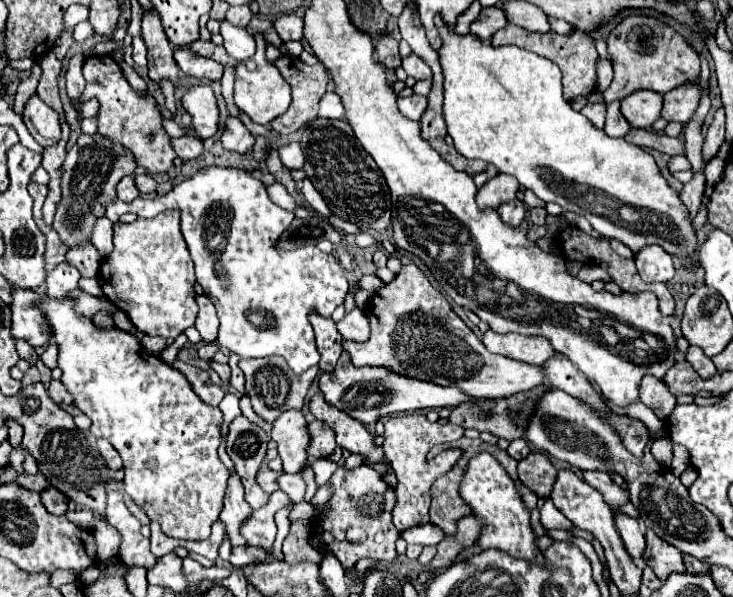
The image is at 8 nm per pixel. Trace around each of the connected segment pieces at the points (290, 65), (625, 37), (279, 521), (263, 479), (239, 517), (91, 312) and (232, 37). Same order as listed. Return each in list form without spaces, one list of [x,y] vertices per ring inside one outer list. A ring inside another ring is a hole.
[[[283,54],[283,56],[281,56],[279,60],[275,60],[273,64],[279,68],[281,76],[283,76],[283,78],[289,82],[289,86],[293,88],[293,102],[291,102],[289,110],[287,110],[285,114],[281,114],[279,118],[275,118],[275,122],[271,122],[271,128],[273,128],[273,130],[277,130],[279,134],[287,136],[287,134],[293,134],[293,132],[301,130],[307,122],[311,122],[311,120],[317,118],[319,100],[321,100],[321,96],[325,94],[325,88],[327,88],[329,78],[327,78],[327,70],[325,70],[325,66],[323,66],[321,62],[317,62],[315,66],[307,66],[307,64],[303,64],[299,58],[293,58],[293,56]]]
[[[631,14],[617,22],[605,42],[615,72],[611,86],[603,92],[605,102],[623,100],[625,96],[641,88],[665,94],[699,76],[699,54],[679,32],[657,18]]]
[[[285,507],[281,509],[279,512],[277,512],[274,516],[275,523],[277,525],[277,535],[275,542],[273,544],[273,548],[275,548],[275,552],[277,552],[277,560],[283,560],[282,544],[289,533],[289,514],[291,510],[292,507]]]
[[[261,466],[259,474],[257,474],[257,482],[259,482],[259,486],[263,488],[263,492],[271,494],[273,490],[277,490],[277,484],[275,484],[275,478],[277,478],[279,474],[281,474],[281,472],[273,472],[273,470],[269,470],[267,466]]]
[[[231,472],[227,490],[225,490],[225,498],[223,498],[223,512],[219,518],[225,524],[225,530],[227,530],[233,546],[245,544],[245,540],[239,534],[239,526],[251,512],[253,512],[253,508],[247,506],[247,502],[245,502],[245,492],[243,492],[243,484],[239,482],[239,474]]]
[[[79,288],[67,292],[67,296],[75,302],[75,312],[83,318],[93,318],[97,312],[107,312],[109,316],[115,316],[115,312],[117,312],[117,308],[111,306],[111,302],[107,302],[107,298],[89,296]]]
[[[227,20],[221,22],[221,36],[225,40],[225,50],[231,58],[235,60],[245,60],[251,58],[255,54],[255,40],[249,32],[245,32],[245,28],[239,26],[231,26]]]

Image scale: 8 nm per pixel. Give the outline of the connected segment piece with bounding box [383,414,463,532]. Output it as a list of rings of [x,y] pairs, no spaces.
[[[399,414],[391,416],[385,420],[385,444],[383,452],[385,458],[391,462],[395,474],[397,474],[397,506],[393,508],[393,524],[399,532],[405,532],[413,526],[427,524],[429,522],[429,488],[433,480],[441,474],[435,470],[425,468],[425,454],[435,446],[435,444],[445,444],[445,442],[455,442],[463,436],[463,428],[455,424],[433,424],[427,422],[423,414]]]

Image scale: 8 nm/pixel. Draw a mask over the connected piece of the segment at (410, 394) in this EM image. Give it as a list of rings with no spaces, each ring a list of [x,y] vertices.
[[[347,352],[341,354],[339,364],[333,372],[325,372],[319,378],[319,388],[329,404],[337,406],[339,410],[347,412],[351,418],[363,422],[363,424],[375,424],[377,420],[393,414],[393,412],[413,412],[421,408],[455,408],[463,402],[483,402],[475,400],[461,390],[447,388],[447,386],[435,386],[433,382],[419,382],[417,378],[407,378],[403,374],[395,374],[383,366],[371,368],[355,368],[351,358],[347,358]]]

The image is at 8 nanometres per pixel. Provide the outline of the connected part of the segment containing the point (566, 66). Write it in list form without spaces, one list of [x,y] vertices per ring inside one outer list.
[[[507,24],[503,30],[499,30],[495,34],[495,38],[491,40],[493,46],[505,46],[505,44],[515,44],[521,46],[529,52],[535,52],[543,58],[549,58],[551,62],[555,62],[561,72],[563,72],[563,96],[565,100],[573,100],[577,96],[589,96],[595,90],[595,62],[597,62],[597,50],[593,46],[593,38],[587,32],[581,32],[577,28],[573,28],[571,34],[561,36],[555,32],[547,32],[547,34],[535,34],[535,32],[527,32],[521,26],[515,24]]]

